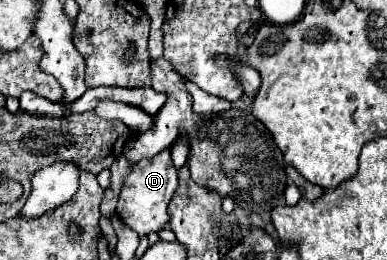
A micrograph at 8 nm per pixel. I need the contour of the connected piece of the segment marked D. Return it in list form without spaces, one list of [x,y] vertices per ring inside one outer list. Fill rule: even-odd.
[[[162,150],[158,156],[146,158],[132,168],[128,178],[124,180],[118,206],[116,206],[116,214],[122,218],[126,226],[136,230],[140,236],[146,236],[150,232],[160,232],[168,224],[166,208],[176,188],[178,188],[178,172],[172,164],[170,150]]]

